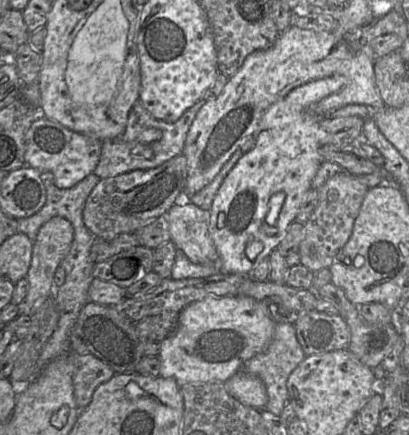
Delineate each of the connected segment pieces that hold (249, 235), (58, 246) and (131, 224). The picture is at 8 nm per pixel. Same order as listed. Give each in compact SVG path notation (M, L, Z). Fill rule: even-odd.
M339 74L310 81L294 88L265 111L260 120L261 130L255 134L254 147L226 175L209 210L209 234L219 255L220 272L248 275L283 240L321 162L325 161L319 154L320 146L327 144L320 121L329 116L319 116L314 112L314 105L340 91L346 84L347 79ZM280 191L285 193L285 199L275 224L277 233L269 235L262 231L262 226L271 196ZM252 240L260 240L263 249L254 259L249 259L245 247Z
M53 217L41 226L35 240L33 241L31 264L27 273L29 289L23 302L19 304L20 314L27 314L28 316L32 316L37 308L52 296L54 292L53 280L55 272L68 254L73 239L73 225L64 217Z
M181 153L156 168L133 170L101 179L85 202L84 224L97 238L104 240L111 240L121 233L134 233L167 214L177 196L185 191L187 176L187 159Z

